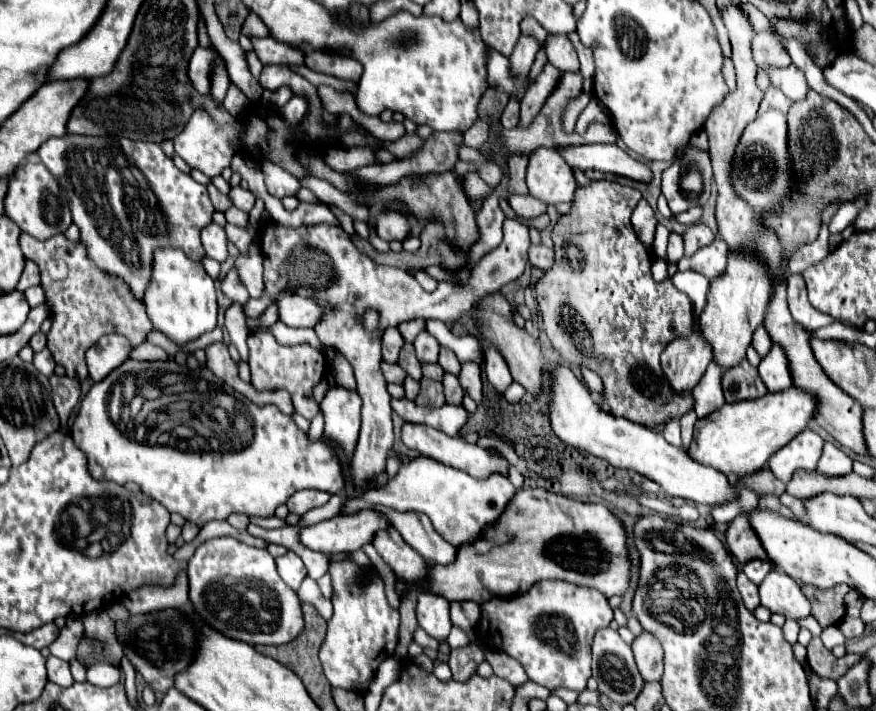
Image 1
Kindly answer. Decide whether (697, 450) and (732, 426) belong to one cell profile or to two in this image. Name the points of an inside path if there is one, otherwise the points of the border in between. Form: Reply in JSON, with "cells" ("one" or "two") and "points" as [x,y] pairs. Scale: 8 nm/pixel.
{"cells":"one","points":[[698,451]]}

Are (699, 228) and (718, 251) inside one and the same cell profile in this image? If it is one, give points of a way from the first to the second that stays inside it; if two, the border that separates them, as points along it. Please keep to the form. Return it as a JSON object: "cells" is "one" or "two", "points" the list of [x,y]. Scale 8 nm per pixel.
{"cells":"two","points":[[684,256],[691,257],[698,249],[707,247],[710,243],[714,242],[715,236]]}

